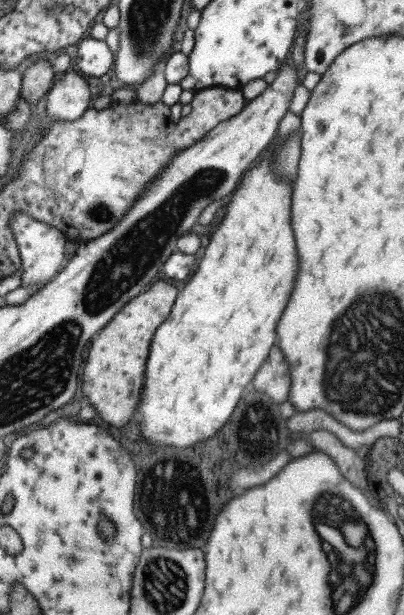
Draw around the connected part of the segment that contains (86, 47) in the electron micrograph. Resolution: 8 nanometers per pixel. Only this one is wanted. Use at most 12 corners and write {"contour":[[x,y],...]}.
{"contour":[[83,39],[77,67],[101,77],[111,69],[115,53],[105,41]]}

